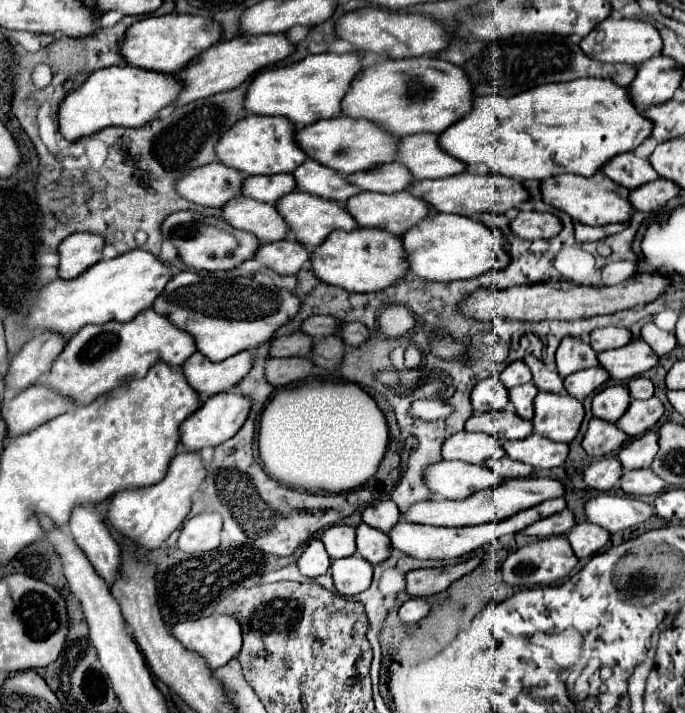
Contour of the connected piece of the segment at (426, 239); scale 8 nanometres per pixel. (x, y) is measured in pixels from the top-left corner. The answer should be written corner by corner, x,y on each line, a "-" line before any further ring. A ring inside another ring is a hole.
432,213
430,219
418,223
418,227
410,229
408,235
402,235
410,271
422,279
430,281
456,281
456,279
474,279
486,271
502,271
512,263
512,257
506,251
506,239
496,235
482,221
448,215
448,213

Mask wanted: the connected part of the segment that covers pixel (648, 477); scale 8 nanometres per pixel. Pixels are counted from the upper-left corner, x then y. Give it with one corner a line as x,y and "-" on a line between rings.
636,469
622,475
620,487
628,495
652,495
664,491
666,483
652,469

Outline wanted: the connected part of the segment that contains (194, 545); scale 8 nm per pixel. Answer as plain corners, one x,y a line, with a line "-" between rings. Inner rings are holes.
200,513
190,517
180,531
178,549
186,553
212,551
220,545
222,517
218,513

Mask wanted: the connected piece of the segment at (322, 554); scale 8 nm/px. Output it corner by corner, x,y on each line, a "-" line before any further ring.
318,539
310,541
310,545
304,549
302,557
298,559
298,569
306,577
324,575
330,569
330,557
328,557
322,541
318,541

